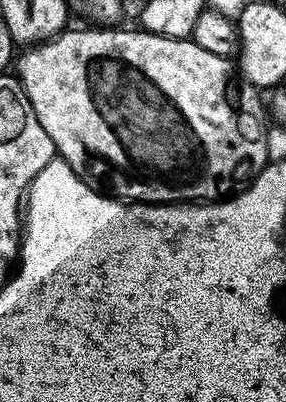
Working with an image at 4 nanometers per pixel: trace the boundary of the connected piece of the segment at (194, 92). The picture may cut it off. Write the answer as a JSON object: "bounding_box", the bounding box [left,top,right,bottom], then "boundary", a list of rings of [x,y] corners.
{"bounding_box":[16,29,270,205],"boundary":[[[66,29],[60,35],[40,45],[30,46],[16,60],[16,74],[21,80],[21,88],[33,106],[39,125],[51,137],[56,154],[66,159],[76,175],[84,176],[85,166],[89,163],[90,180],[96,181],[102,188],[113,187],[112,194],[125,201],[136,201],[150,205],[166,203],[188,203],[190,201],[220,201],[232,197],[239,191],[245,190],[260,171],[270,162],[267,153],[267,123],[261,120],[263,99],[259,96],[258,88],[246,81],[239,74],[232,58],[219,53],[208,52],[193,41],[192,38],[172,39],[156,35],[144,29],[137,31],[113,31],[117,29],[89,29],[93,31],[72,31]]]}

